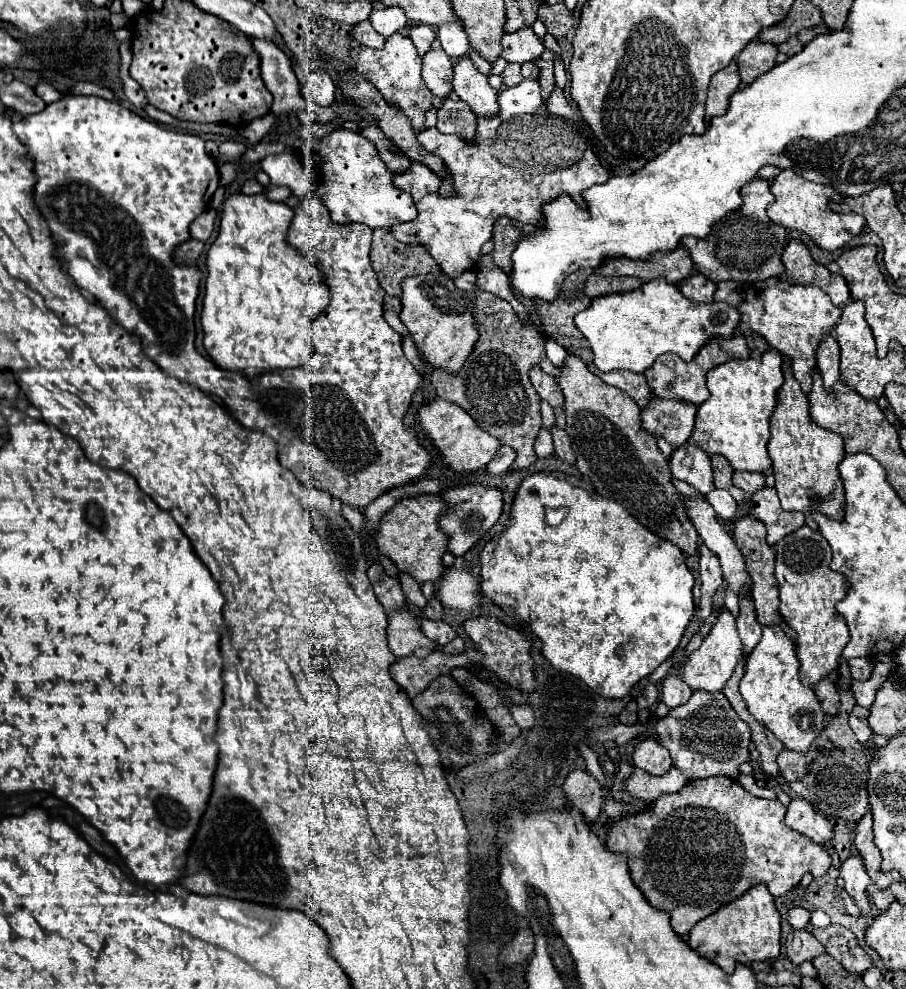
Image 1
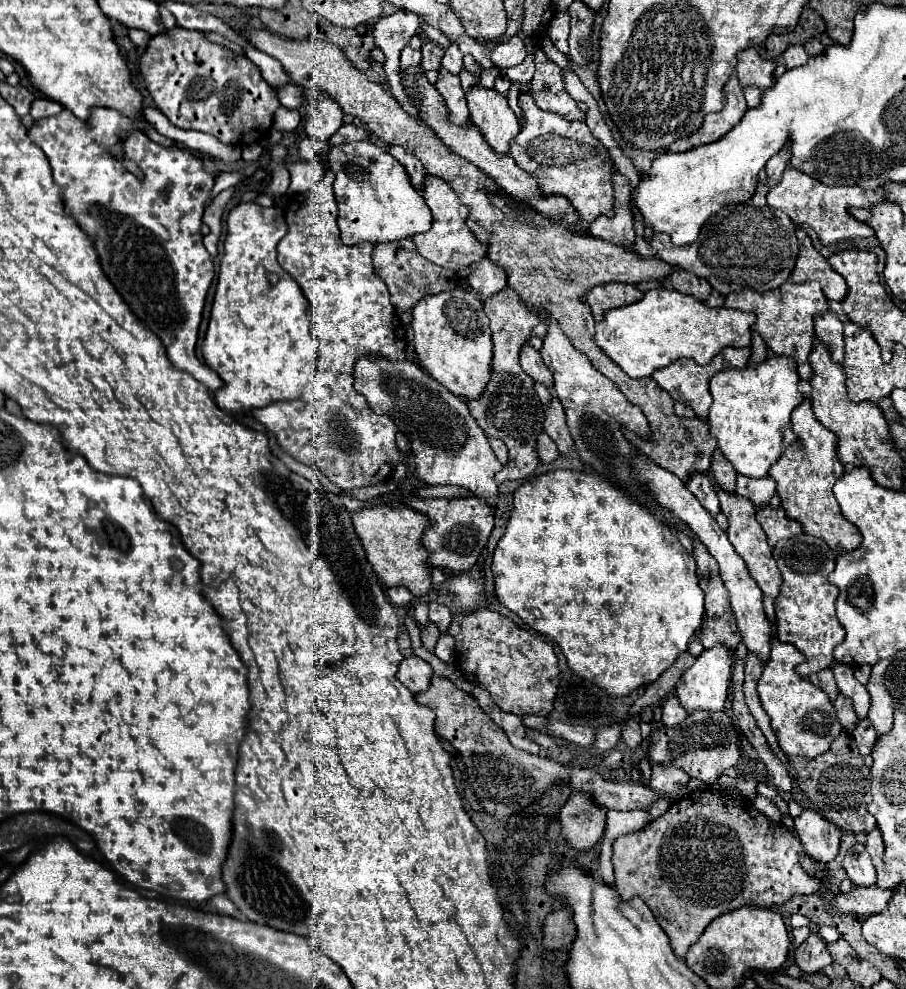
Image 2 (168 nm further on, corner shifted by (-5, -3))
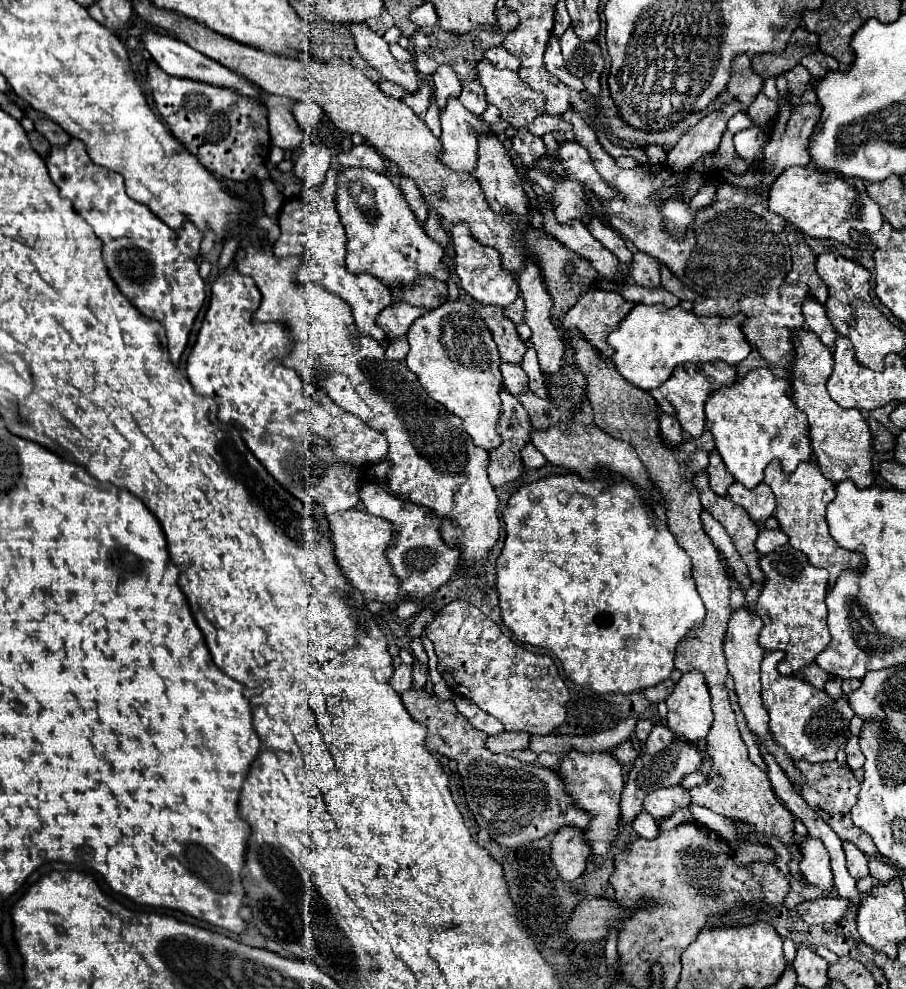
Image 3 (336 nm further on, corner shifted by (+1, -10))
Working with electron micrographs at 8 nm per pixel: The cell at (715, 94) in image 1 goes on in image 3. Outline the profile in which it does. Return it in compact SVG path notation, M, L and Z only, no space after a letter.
M731 100L721 110L701 118L689 132L681 136L681 140L671 148L671 152L667 152L669 168L673 172L683 172L689 164L697 162L701 156L717 150L729 118L739 110L741 104L737 100Z

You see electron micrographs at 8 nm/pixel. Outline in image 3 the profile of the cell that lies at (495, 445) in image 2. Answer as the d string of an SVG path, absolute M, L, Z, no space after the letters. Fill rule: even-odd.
M447 302L437 310L417 318L407 332L409 352L405 356L407 368L417 376L429 398L443 404L451 414L463 420L465 432L471 440L487 452L501 444L497 420L501 416L501 358L489 328L473 310L471 304ZM443 334L443 344L441 344Z

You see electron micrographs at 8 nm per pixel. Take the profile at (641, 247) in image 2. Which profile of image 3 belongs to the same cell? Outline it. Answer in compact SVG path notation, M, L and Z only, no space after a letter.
M637 252L633 258L633 264L629 266L629 274L635 284L645 286L645 288L661 288L659 280L659 262L653 260L651 256Z

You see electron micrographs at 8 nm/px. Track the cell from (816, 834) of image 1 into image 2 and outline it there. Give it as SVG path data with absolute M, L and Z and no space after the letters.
M805 809L795 817L795 831L809 857L821 863L831 863L837 857L841 829L823 819L817 811Z

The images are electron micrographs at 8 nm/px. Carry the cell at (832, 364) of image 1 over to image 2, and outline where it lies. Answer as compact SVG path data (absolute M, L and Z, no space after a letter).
M833 311L815 317L815 335L817 335L817 341L829 349L831 359L835 363L841 363L843 361L843 323L837 319Z

